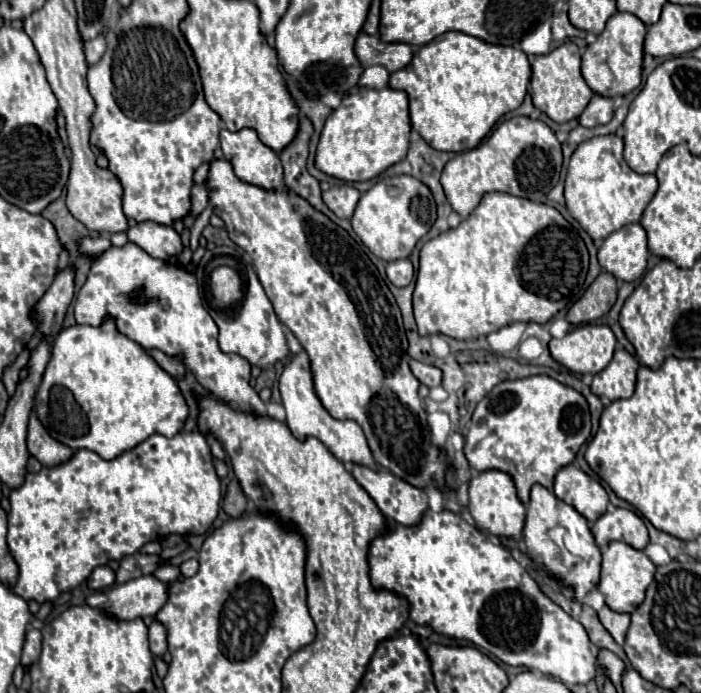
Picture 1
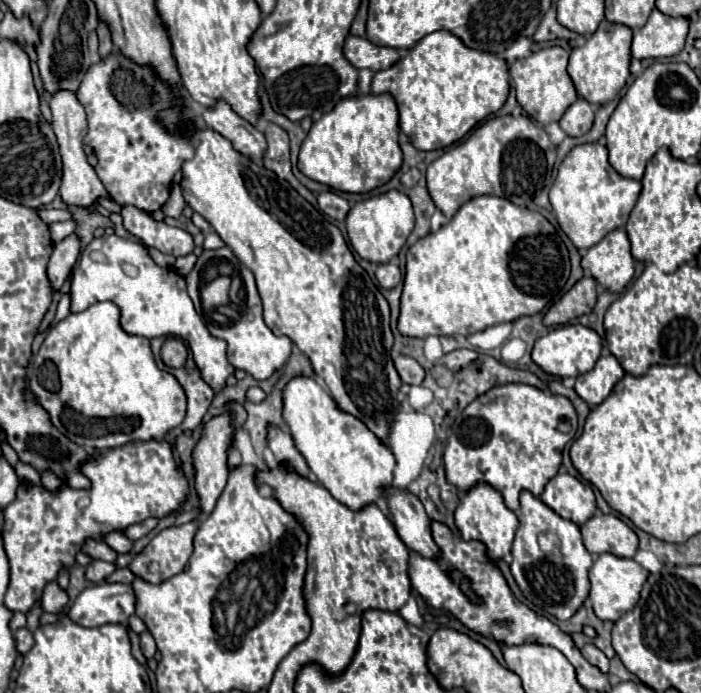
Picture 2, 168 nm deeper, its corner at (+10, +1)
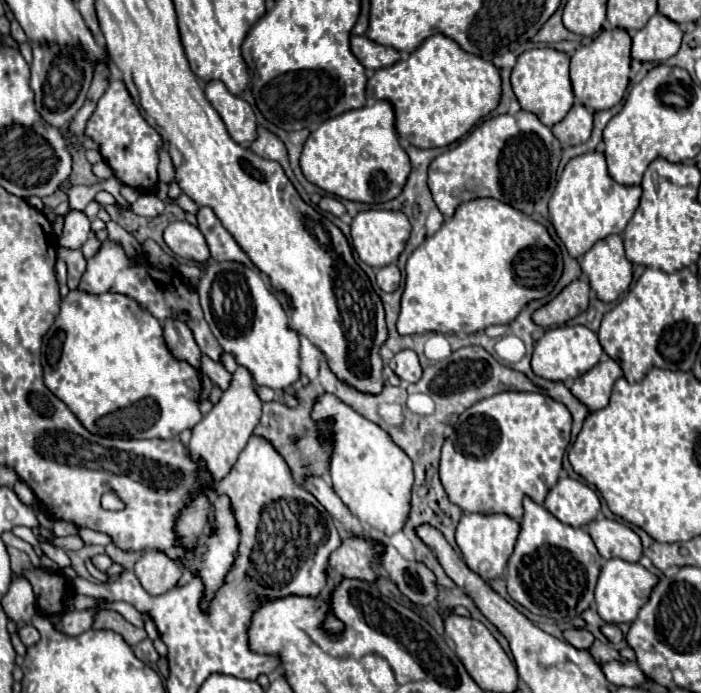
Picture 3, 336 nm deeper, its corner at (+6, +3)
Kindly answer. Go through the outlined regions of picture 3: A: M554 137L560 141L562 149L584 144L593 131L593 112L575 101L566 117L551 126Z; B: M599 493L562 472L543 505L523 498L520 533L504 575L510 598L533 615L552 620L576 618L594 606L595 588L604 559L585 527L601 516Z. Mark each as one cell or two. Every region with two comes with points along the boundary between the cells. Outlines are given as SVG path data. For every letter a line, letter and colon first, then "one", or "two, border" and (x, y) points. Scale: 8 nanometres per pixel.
A: one
B: two, border (542, 505), (563, 523), (583, 528)

